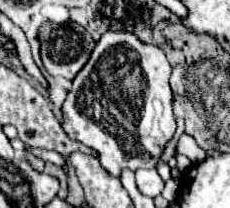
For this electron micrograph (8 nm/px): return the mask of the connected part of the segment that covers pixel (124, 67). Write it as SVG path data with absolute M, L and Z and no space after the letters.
M126 31L104 33L102 39L96 43L96 49L92 51L90 61L72 81L72 89L68 91L68 97L64 101L66 123L62 127L66 135L98 151L98 159L102 167L114 177L120 177L120 171L124 167L132 171L140 167L146 167L146 169L156 167L166 141L170 141L170 137L176 131L176 119L172 113L172 89L168 85L170 73L172 73L172 67L166 55L162 53L162 49L140 43L136 35Z

